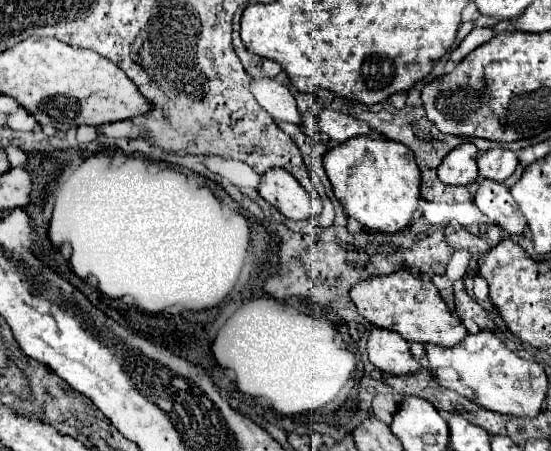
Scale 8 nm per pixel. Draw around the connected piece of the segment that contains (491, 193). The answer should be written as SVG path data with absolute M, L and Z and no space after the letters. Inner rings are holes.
M481 180L473 202L491 222L499 224L509 234L523 234L523 230L527 228L517 202L513 200L509 188L501 182Z

